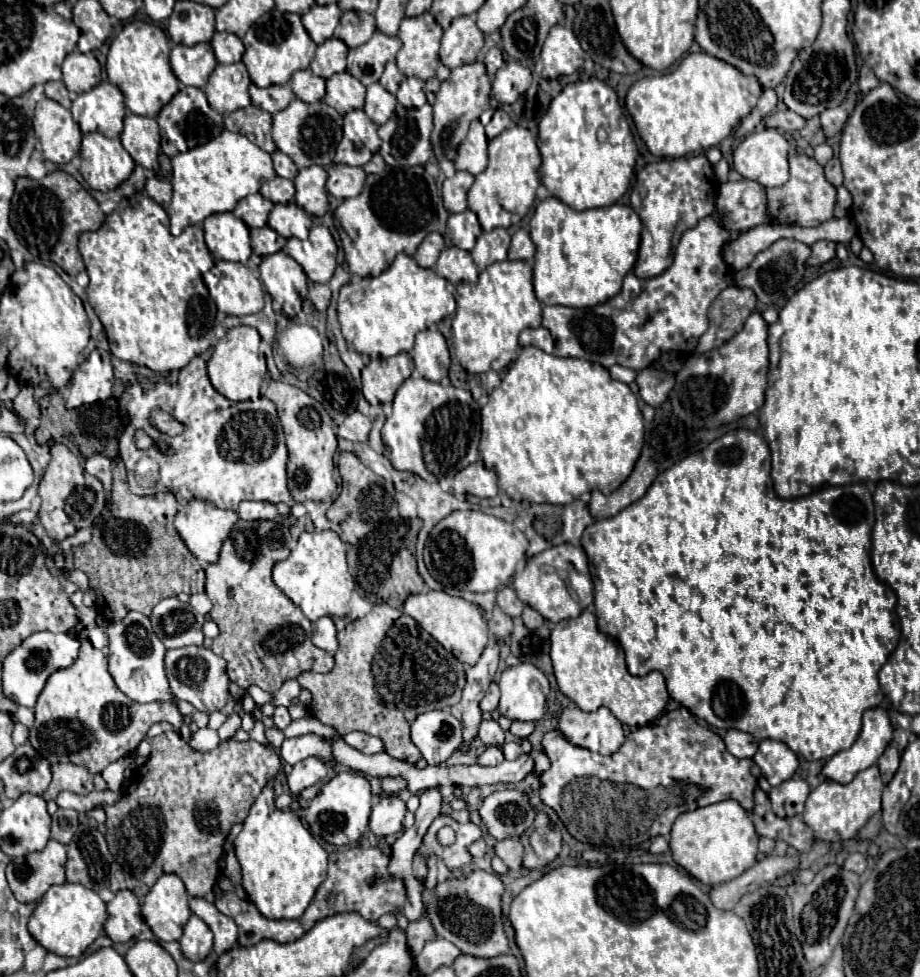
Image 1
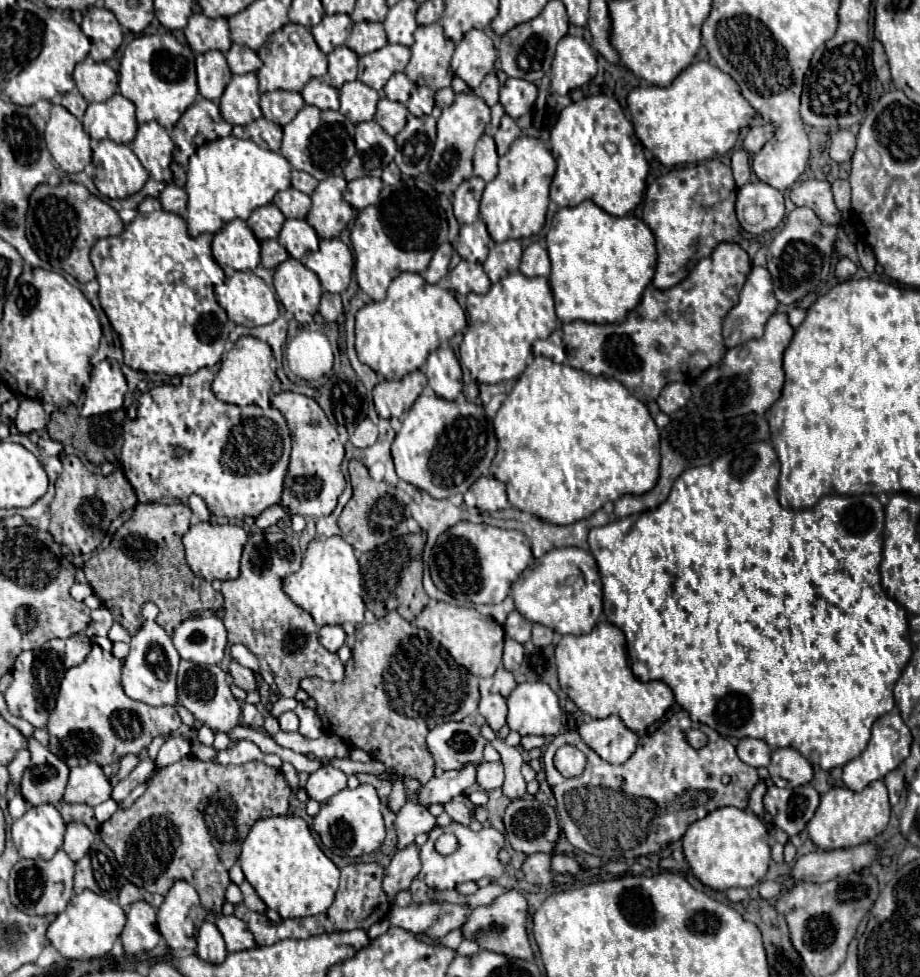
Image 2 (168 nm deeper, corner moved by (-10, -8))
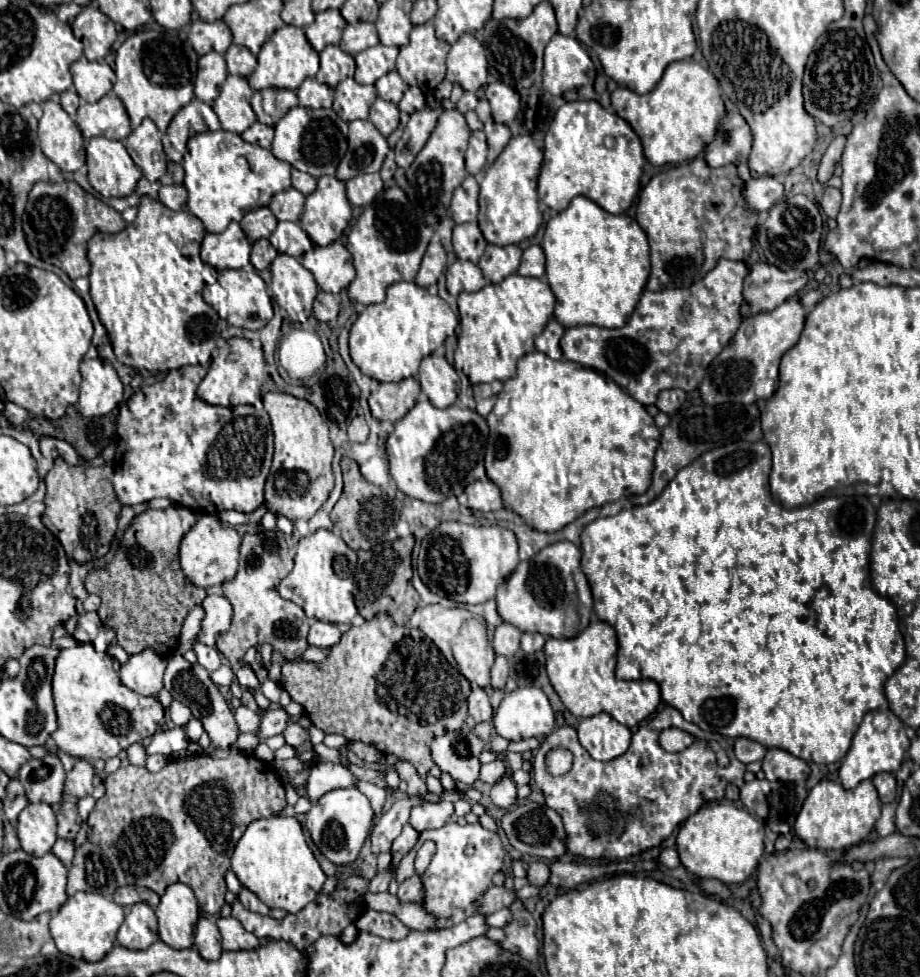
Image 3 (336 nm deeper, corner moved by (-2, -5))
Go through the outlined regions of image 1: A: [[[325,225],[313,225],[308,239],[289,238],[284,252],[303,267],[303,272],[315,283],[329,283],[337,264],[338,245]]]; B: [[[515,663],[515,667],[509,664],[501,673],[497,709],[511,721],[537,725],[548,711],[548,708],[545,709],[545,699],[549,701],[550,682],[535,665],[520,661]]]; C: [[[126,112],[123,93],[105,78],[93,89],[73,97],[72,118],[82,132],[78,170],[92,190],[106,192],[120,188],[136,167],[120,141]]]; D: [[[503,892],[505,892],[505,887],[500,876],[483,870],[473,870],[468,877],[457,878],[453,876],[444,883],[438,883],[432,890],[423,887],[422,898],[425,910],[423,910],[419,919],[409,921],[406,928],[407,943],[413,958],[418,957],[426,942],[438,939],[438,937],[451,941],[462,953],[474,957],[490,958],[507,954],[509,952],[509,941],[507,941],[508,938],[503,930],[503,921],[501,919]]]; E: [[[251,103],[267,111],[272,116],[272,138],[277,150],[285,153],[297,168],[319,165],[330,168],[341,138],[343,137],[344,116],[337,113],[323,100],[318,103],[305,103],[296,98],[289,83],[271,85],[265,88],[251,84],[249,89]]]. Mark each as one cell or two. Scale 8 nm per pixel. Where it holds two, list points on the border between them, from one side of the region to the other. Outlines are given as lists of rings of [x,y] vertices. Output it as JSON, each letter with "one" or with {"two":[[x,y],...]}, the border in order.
{"A":"one","B":"one","C":{"two":[[82,134],[96,130],[105,136],[119,138]]},"D":{"two":[[425,909],[426,915],[438,936]]},"E":{"two":[[296,98],[284,107],[272,116]]}}

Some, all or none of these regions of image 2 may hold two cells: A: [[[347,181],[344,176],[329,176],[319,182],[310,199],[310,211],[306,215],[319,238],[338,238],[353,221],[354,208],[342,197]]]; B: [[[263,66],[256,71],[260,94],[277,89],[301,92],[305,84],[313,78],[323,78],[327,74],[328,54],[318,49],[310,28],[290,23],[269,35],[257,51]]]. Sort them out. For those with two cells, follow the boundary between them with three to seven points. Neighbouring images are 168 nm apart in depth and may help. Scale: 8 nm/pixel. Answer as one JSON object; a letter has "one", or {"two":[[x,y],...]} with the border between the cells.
{"A":"one","B":"one"}

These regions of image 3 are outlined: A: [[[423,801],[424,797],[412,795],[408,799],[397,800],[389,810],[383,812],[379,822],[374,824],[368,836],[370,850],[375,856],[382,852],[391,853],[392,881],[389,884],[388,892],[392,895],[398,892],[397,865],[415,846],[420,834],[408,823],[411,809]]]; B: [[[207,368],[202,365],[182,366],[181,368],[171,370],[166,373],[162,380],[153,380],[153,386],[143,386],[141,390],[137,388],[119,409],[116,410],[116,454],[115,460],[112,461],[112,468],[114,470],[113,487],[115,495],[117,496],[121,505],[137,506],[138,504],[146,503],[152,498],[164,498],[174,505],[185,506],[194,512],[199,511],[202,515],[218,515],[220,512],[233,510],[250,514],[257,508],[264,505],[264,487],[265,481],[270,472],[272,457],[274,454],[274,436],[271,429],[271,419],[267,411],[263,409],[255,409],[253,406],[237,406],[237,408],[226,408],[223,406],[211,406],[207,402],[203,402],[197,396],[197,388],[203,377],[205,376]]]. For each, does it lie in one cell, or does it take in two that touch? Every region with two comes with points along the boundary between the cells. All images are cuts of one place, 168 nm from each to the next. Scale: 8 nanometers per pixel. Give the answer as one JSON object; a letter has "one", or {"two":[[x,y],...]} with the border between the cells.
{"A":{"two":[[407,823],[401,828],[399,835],[390,845],[390,851]]},"B":"one"}

